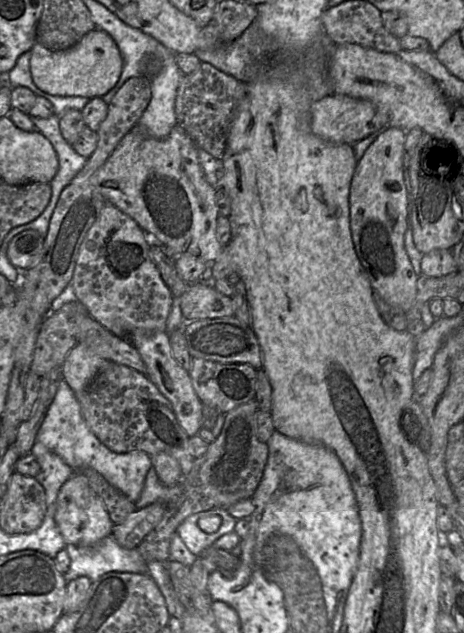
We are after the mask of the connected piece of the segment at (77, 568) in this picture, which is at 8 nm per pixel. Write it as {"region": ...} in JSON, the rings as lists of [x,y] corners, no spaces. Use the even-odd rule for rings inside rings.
{"region":[[[110,535],[91,546],[67,545],[71,564],[64,573],[70,581],[86,576],[93,582],[110,572],[148,574],[148,565],[138,547],[126,549]]]}

